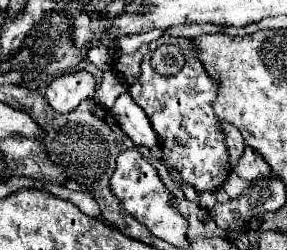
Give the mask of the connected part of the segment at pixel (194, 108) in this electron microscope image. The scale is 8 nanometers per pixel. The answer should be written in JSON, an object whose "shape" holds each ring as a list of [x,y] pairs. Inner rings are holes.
{"shape":[[[163,36],[155,45],[153,41],[149,50],[142,61],[142,75],[138,83],[128,89],[128,93],[146,111],[154,131],[162,139],[168,167],[176,167],[182,173],[182,179],[194,189],[216,191],[232,171],[232,167],[228,167],[230,157],[226,151],[226,135],[220,129],[218,115],[212,111],[212,103],[218,95],[218,81],[212,79],[206,69],[202,69],[202,61],[198,59],[198,49],[194,47],[192,39]],[[162,44],[180,45],[180,49],[184,49],[186,65],[180,69],[180,73],[166,77],[154,73],[150,67],[150,54]]]}

